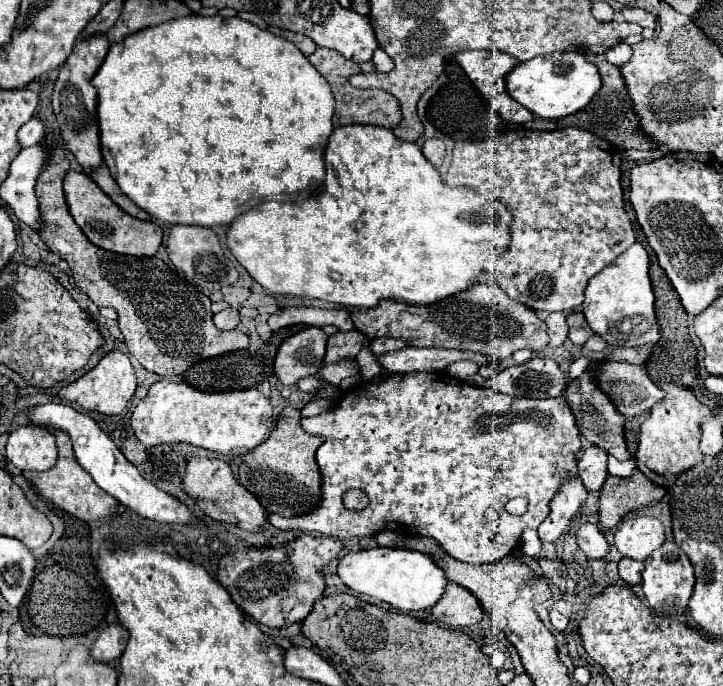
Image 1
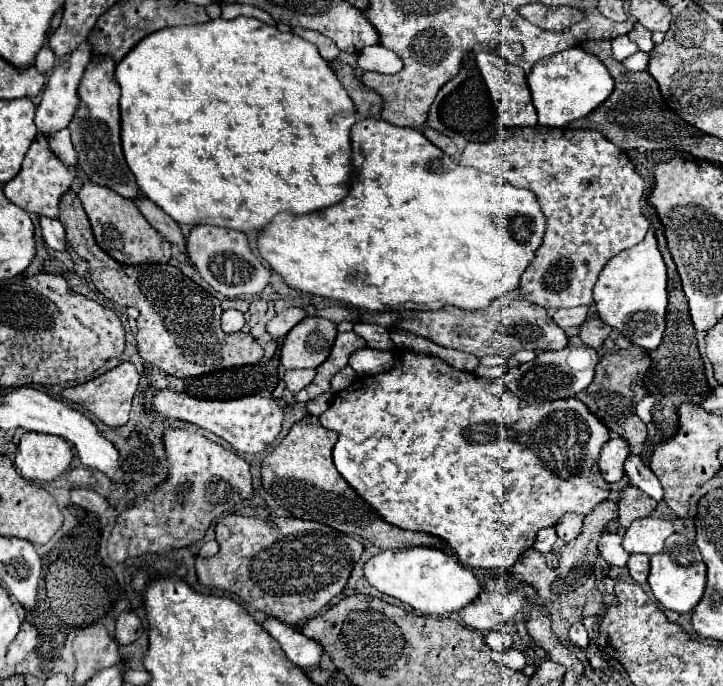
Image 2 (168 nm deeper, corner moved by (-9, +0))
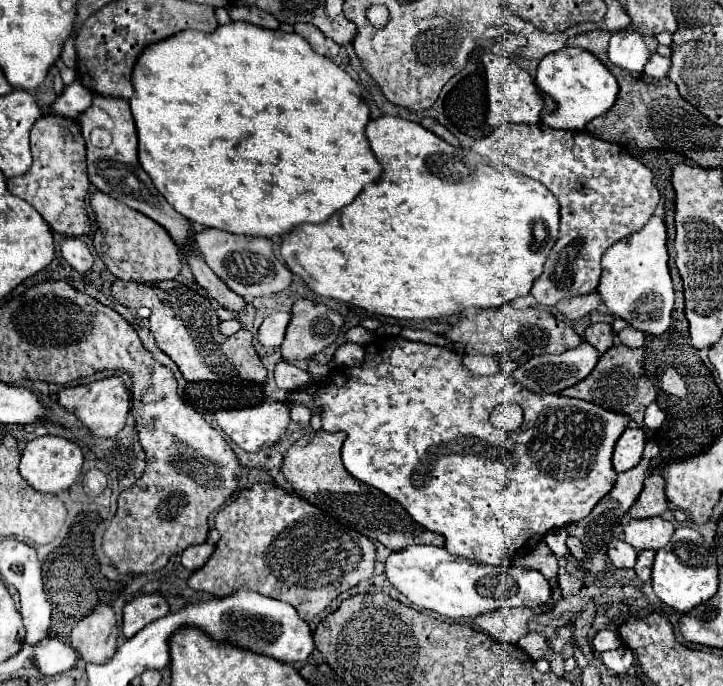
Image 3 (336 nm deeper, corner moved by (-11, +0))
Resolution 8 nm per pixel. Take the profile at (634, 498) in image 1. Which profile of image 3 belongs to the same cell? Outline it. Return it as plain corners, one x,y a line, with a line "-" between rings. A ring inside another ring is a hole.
651,474
645,478
643,490
639,494
639,498
635,500
635,504
629,508
627,516
629,518
651,518
651,516
661,516
667,508
669,502
665,498
665,490
663,490
663,478
659,474

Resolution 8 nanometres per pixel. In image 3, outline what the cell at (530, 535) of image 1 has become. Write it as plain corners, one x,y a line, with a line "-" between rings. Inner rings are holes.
563,528
553,530
553,532
549,532
545,536
545,544
551,548
551,552
555,556
561,556
561,558
567,556
567,544
565,544
565,540
567,540
567,532

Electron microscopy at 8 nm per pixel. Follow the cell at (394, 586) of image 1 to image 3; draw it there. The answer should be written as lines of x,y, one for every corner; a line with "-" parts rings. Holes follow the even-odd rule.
411,546
391,552
385,562
387,580
417,608
447,618
475,618
495,608
537,608
549,600
549,584
543,574
515,566
485,566
449,554
437,546

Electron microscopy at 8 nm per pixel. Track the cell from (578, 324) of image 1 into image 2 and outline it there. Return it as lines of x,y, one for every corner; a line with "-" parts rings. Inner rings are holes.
587,318
585,324
581,324
579,338
583,340
583,344
587,344
591,348
601,348
611,330
613,328
609,328
603,320
599,320
599,318

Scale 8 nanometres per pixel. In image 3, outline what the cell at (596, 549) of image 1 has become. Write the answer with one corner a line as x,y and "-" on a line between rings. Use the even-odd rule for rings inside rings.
611,540
607,554
609,554
611,564
613,564
615,568
633,568
633,566
635,566
635,560
637,560
635,548
629,546
629,544
623,542
623,540

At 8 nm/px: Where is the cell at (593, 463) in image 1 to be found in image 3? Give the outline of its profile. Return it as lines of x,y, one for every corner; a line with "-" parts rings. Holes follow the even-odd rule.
629,426
615,444
615,452
613,452
615,472
621,474
621,472
635,468
641,460
643,446
645,446
643,432
639,432
639,428
635,428
635,426

